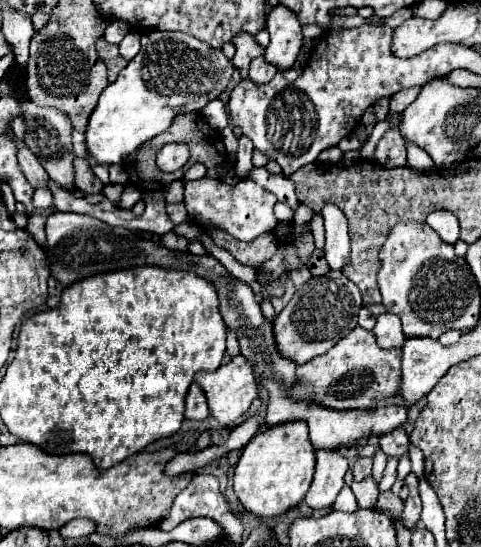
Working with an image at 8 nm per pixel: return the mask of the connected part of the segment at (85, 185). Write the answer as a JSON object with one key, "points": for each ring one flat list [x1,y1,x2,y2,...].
{"points":[[76,158,76,160,74,160,74,170,76,170,74,182,76,182,76,188,78,188,78,190,82,190,84,194,100,194,100,192,102,192,104,184,94,176,94,172,90,170,88,160]]}

